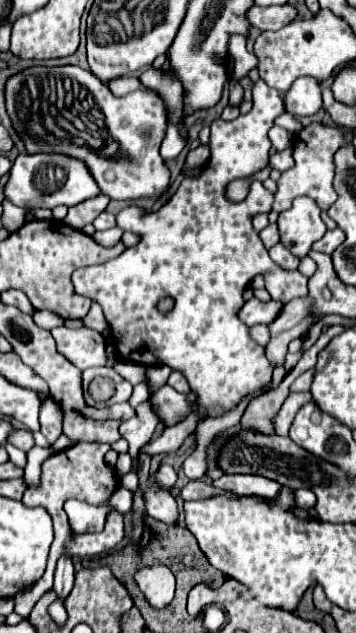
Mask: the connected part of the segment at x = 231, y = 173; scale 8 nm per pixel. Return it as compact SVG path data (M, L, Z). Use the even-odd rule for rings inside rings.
M264 79L252 83L252 109L246 115L238 115L234 121L214 119L210 123L210 159L206 167L198 175L186 177L176 193L158 209L146 211L144 207L124 207L116 215L116 225L124 231L134 231L140 235L138 245L122 251L116 259L110 259L102 265L88 265L76 269L72 275L72 283L76 293L96 299L114 329L114 345L118 347L118 357L142 365L168 365L176 367L180 373L186 373L186 381L190 391L196 393L198 407L206 409L208 417L222 417L240 401L260 391L262 395L268 391L268 383L272 377L270 363L266 363L264 347L252 341L249 328L237 316L237 311L245 303L243 298L246 285L256 277L262 275L265 287L271 298L282 303L298 297L308 297L308 277L296 271L286 271L278 267L264 243L260 241L258 233L252 227L254 213L268 213L274 201L272 193L262 185L262 181L252 181L250 191L244 201L230 201L226 197L226 187L234 179L248 179L256 171L260 171L268 163L270 155L270 139L268 131L274 127L274 119L286 113L284 99L278 91L270 89ZM162 297L174 297L176 307L170 315L162 315L156 309L156 301Z

